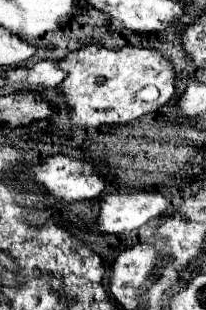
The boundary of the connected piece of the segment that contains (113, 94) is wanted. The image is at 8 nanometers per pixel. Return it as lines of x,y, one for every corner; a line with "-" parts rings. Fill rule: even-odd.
87,45
71,51
65,59
61,59
61,69
69,73
61,83
61,93
65,95
65,103
73,109
71,121
79,127
127,125
145,113
157,113
175,97
173,63
157,49
107,49
103,45
-
147,85
153,85
159,91
153,101
143,101
139,95
141,87

